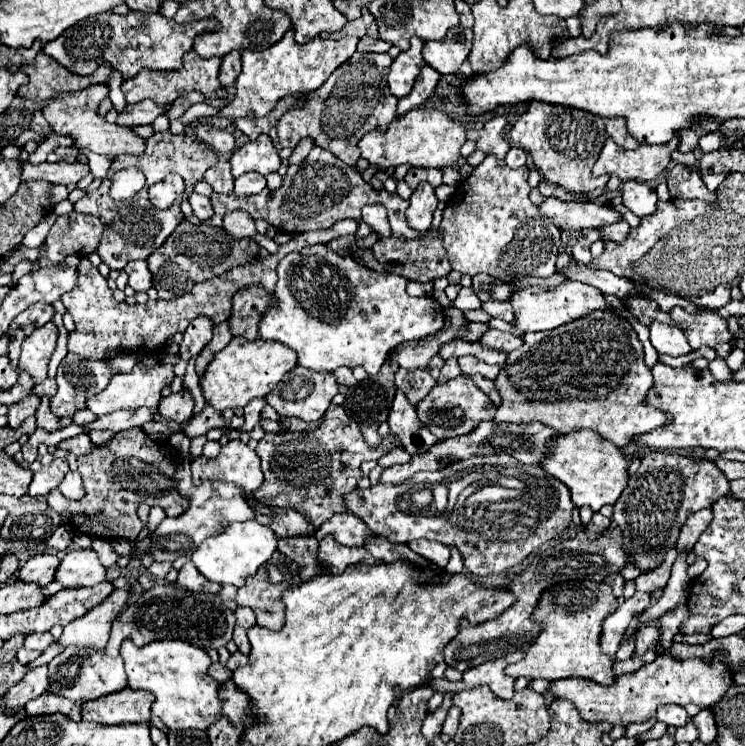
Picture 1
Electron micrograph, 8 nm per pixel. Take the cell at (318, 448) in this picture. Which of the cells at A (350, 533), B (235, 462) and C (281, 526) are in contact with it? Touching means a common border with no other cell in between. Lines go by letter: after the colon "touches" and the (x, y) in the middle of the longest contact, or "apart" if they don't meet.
A: touches (330, 518)
B: touches (261, 471)
C: touches (303, 515)

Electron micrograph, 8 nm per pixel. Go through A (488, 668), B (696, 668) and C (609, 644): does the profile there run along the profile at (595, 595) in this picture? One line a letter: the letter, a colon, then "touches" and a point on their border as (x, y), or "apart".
A: touches (511, 664)
B: touches (586, 679)
C: touches (601, 634)

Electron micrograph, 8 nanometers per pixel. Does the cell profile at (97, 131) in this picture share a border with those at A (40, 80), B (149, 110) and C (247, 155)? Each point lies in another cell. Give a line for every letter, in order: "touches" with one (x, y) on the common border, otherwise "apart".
A: touches (77, 91)
B: touches (122, 126)
C: apart

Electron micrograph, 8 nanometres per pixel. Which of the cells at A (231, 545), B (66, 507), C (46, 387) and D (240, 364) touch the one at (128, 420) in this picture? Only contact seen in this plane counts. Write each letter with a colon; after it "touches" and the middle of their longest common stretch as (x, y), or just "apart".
A: apart
B: touches (128, 429)
C: apart
D: apart

